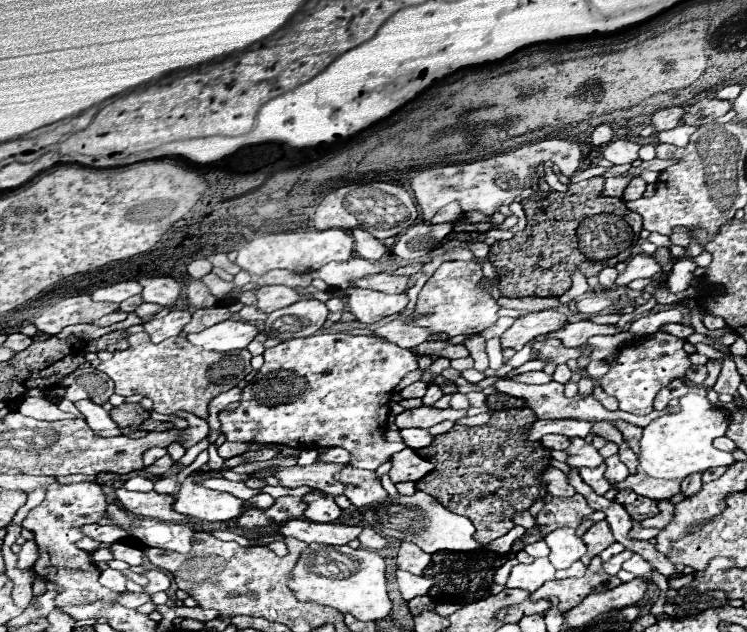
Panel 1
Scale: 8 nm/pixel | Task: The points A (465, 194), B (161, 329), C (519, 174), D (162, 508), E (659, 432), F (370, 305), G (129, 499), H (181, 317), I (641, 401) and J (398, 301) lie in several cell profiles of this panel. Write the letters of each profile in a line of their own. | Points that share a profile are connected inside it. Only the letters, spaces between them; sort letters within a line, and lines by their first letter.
A C
B H
D G
E
F J
I

